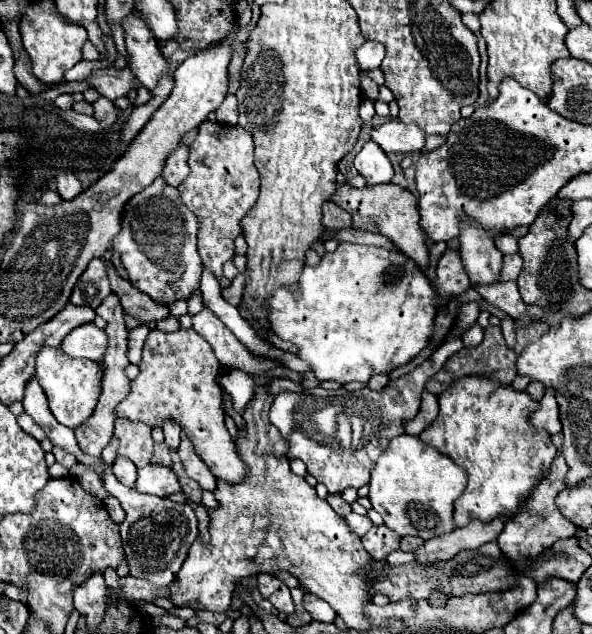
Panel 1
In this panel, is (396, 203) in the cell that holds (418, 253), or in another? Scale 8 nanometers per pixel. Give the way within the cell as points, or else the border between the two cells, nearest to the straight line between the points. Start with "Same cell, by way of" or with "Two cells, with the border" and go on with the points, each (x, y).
Same cell, by way of (409, 214)

